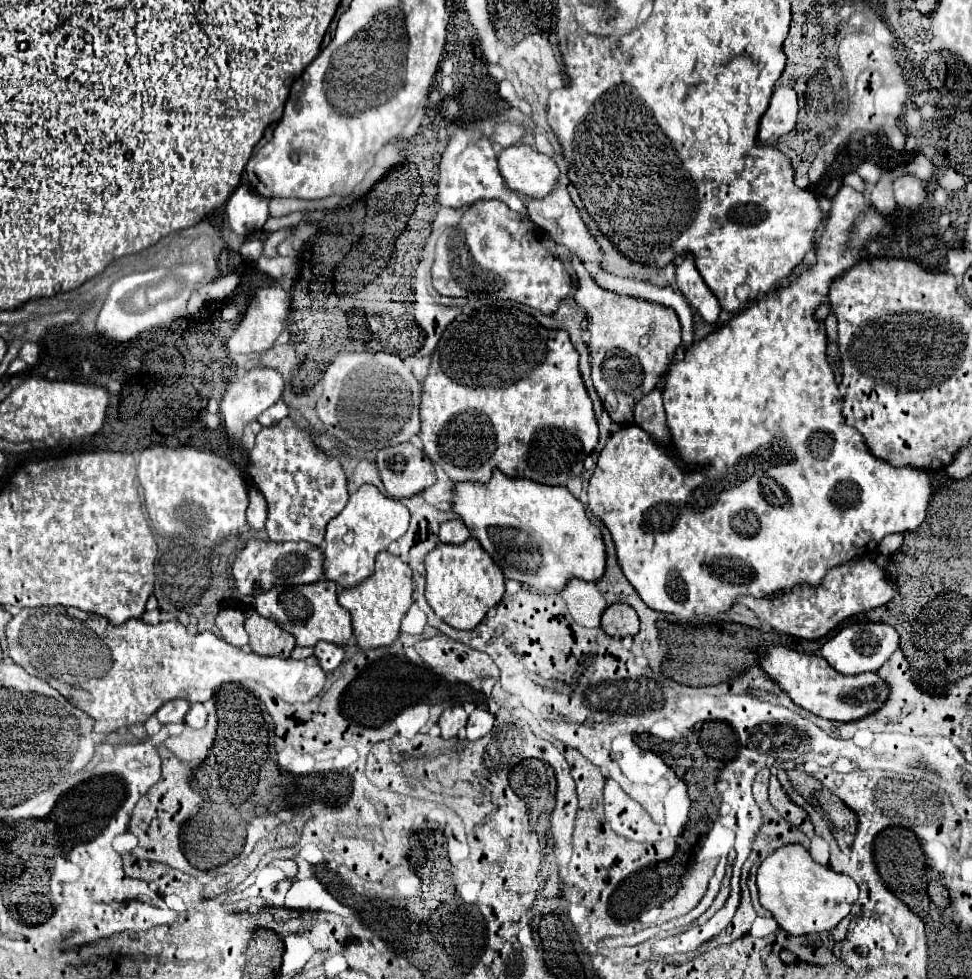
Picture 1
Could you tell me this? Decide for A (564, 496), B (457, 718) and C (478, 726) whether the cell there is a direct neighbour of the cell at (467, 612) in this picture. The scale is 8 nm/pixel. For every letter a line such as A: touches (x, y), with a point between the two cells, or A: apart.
A: touches (489, 555)
B: apart
C: apart

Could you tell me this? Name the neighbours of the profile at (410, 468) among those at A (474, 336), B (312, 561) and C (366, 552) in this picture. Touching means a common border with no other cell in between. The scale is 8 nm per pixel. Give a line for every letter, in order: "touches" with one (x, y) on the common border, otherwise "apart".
A: touches (427, 456)
B: apart
C: touches (392, 496)

